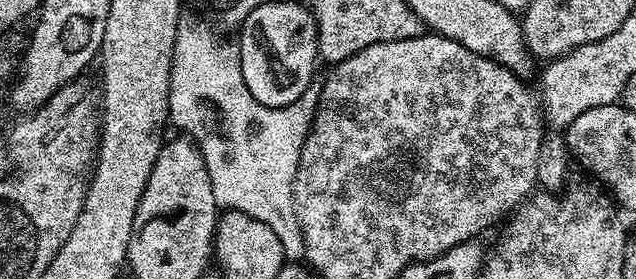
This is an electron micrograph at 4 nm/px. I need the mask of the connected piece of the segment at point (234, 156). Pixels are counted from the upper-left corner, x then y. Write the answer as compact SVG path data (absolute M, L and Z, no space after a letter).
M182 19L181 25L177 28L177 37L175 38L175 50L173 51L173 69L171 70L171 82L169 83L169 118L172 127L182 128L184 135L197 145L199 151L203 154L203 162L207 166L207 174L211 174L211 186L215 194L215 202L225 210L230 212L242 212L243 215L263 222L263 226L271 226L271 230L275 230L275 238L279 238L279 242L283 246L286 257L290 261L297 262L304 257L305 247L303 246L303 234L301 227L297 221L297 208L293 204L293 183L297 177L297 167L299 166L299 158L301 157L301 147L305 144L305 140L309 137L309 130L313 123L313 118L317 114L319 107L319 92L316 87L309 87L302 94L298 103L288 104L285 108L268 108L263 106L253 97L251 90L247 90L247 82L243 82L243 74L241 73L241 53L238 45L224 44L211 29L205 24L200 24L197 20Z

